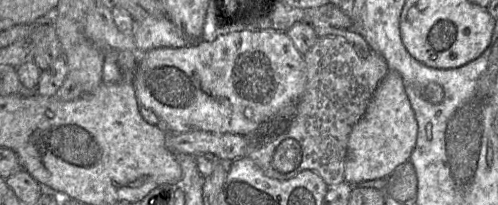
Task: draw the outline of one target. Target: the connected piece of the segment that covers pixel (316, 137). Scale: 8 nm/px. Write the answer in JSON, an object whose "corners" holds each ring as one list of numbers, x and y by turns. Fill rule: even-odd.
{"corners":[[340,37,319,38,315,45,303,56,307,84,304,93,290,107,281,109,263,121,246,139,245,156,250,158,266,176,287,180,303,170,318,173,328,187,345,182,345,160,349,135,354,125,363,117,379,83,389,68,385,59,371,50,367,58,361,57,351,44]]}

